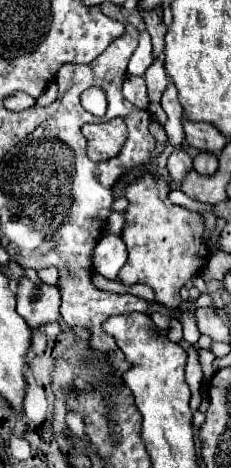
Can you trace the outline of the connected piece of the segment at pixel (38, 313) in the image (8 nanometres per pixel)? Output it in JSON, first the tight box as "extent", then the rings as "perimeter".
{"extent":[18,280,60,328],"perimeter":[[[20,280],[18,314],[30,328],[42,328],[50,322],[60,322],[60,294],[56,286],[42,282]]]}

